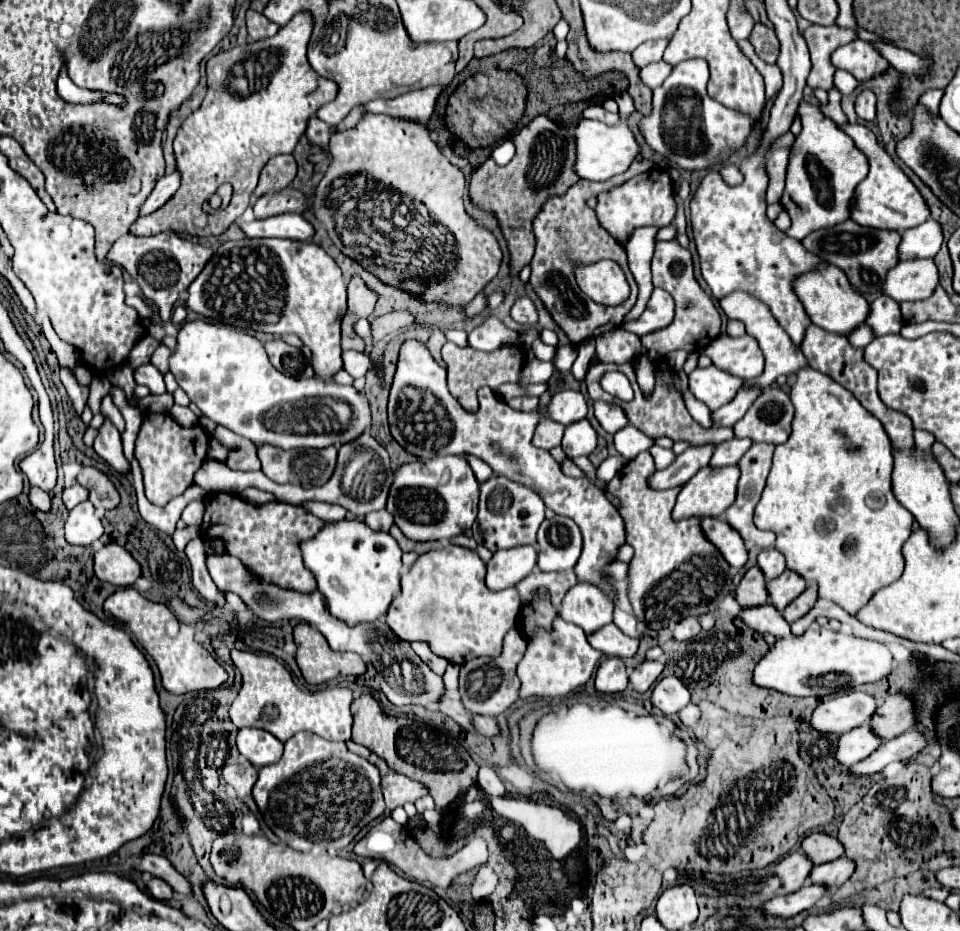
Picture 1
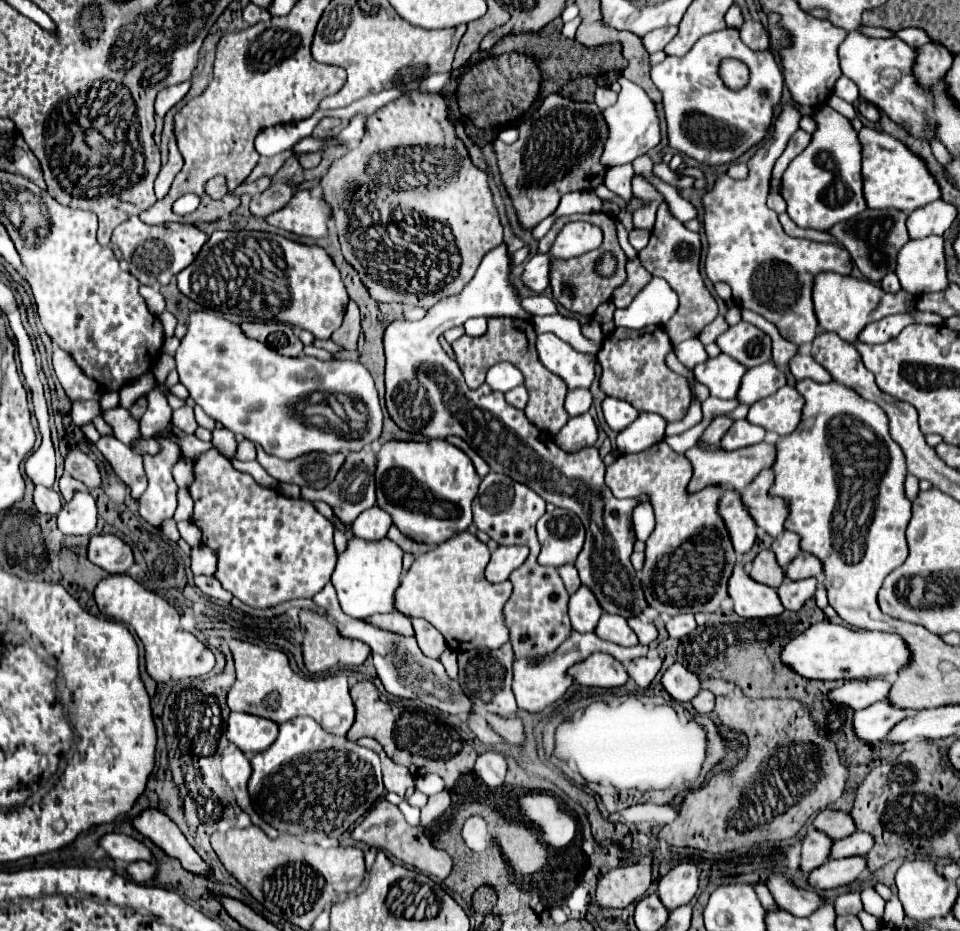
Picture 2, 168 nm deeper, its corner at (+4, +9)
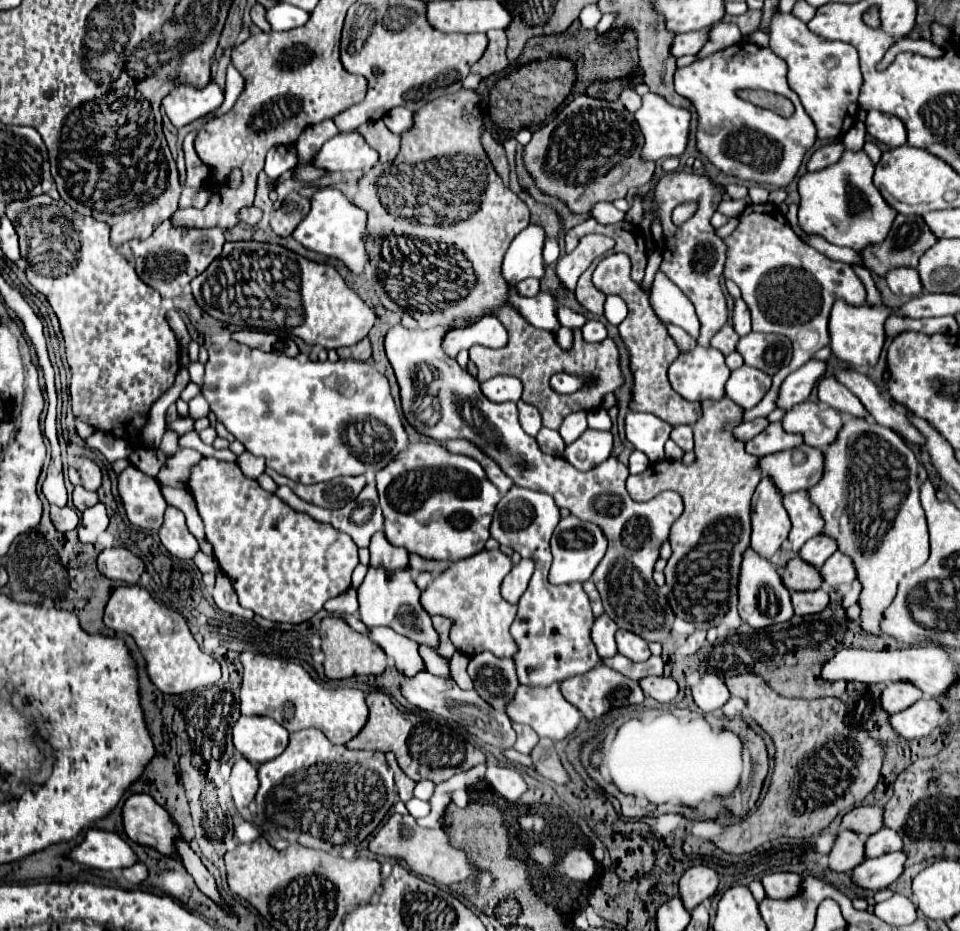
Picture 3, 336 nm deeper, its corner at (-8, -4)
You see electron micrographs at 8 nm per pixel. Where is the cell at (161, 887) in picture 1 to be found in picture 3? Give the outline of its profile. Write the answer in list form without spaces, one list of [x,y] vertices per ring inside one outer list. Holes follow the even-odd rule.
[[[137,861],[135,865],[121,869],[121,875],[123,875],[123,879],[125,879],[127,883],[131,883],[131,885],[139,885],[141,881],[145,881],[145,877],[148,877],[148,870],[143,863]]]

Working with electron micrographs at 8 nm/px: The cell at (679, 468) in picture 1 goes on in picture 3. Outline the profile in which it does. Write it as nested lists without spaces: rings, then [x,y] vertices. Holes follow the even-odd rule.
[[[759,417],[757,421],[745,421],[745,423],[741,423],[739,429],[733,431],[733,433],[735,433],[735,437],[739,437],[739,439],[743,439],[743,441],[749,441],[749,439],[755,437],[757,433],[761,433],[767,425],[769,425],[767,417]]]

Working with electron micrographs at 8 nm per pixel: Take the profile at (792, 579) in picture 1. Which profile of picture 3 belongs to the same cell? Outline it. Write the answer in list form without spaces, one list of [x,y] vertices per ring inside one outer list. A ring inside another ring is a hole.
[[[841,551],[833,553],[833,557],[829,557],[825,561],[825,565],[821,567],[821,575],[825,577],[827,587],[837,587],[841,583],[853,583],[857,579],[853,561],[849,559],[849,555],[845,555]]]

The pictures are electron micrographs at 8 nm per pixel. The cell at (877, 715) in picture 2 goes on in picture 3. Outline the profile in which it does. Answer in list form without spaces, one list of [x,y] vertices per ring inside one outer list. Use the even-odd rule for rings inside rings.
[[[919,699],[911,707],[891,717],[891,725],[897,735],[905,739],[925,737],[943,723],[943,707],[937,699]]]

